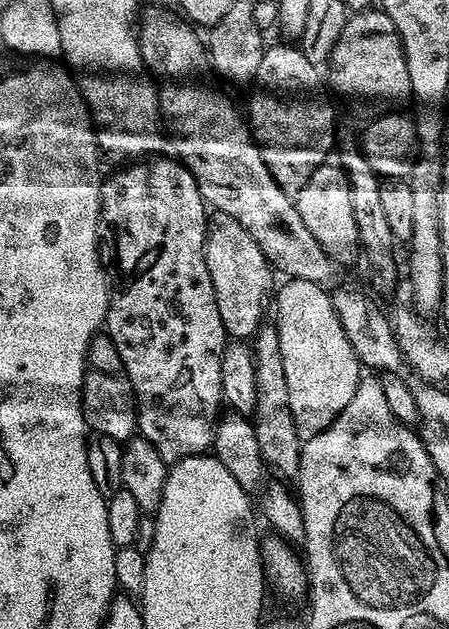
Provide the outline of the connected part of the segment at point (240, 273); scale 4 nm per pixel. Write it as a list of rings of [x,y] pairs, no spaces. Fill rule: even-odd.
[[[215,211],[206,225],[205,263],[227,335],[234,340],[251,339],[263,325],[262,316],[276,286],[273,267],[263,250],[235,217]]]

